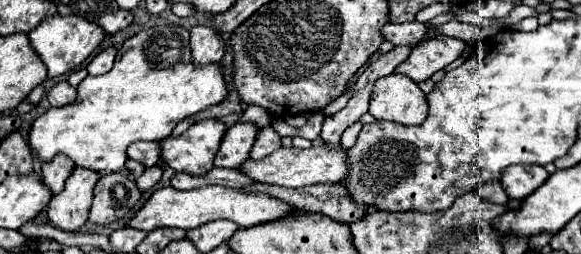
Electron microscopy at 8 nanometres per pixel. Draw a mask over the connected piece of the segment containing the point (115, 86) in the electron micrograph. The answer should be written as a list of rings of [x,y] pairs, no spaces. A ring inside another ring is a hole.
[[[159,25],[147,31],[137,33],[135,37],[127,39],[117,53],[115,65],[109,73],[103,73],[93,79],[83,79],[79,83],[79,95],[73,105],[49,109],[41,115],[29,133],[31,147],[39,153],[41,161],[51,161],[57,153],[65,153],[73,159],[75,165],[93,169],[97,173],[111,173],[121,171],[127,159],[127,147],[135,141],[163,141],[171,135],[175,125],[185,117],[199,113],[209,105],[217,105],[227,97],[227,83],[223,79],[223,65],[213,63],[199,67],[193,63],[191,49],[189,49],[189,31],[177,25]]]

